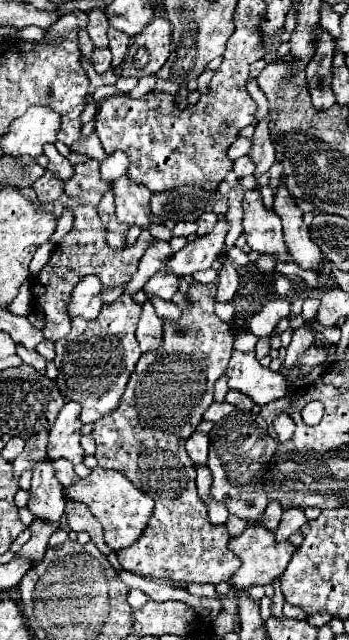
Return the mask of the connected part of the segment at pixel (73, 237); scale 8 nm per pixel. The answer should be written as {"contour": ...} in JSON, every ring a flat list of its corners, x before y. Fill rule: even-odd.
{"contour":[[89,159,85,163,75,165,75,175,69,181,61,181,49,171,41,179,35,181,35,193,41,199,41,203,61,201,61,205,65,209,73,211,73,217,75,217,73,229,64,236,60,244,55,246,51,261,47,261,47,265,37,275,31,277,31,281,33,281,31,293,33,293,35,305,45,317,45,327,43,327,45,339,57,341,63,335,67,335,69,323,71,323,71,319,67,315,67,295,71,293,71,287,75,287,75,283,81,277,97,275,101,279,103,289,119,287,119,285,127,283,127,279,131,279,131,275,137,271,137,265,139,265,143,253,147,251,147,247,151,247,151,243,155,243,151,233,146,230,142,231,135,244,127,249,111,249,107,245,107,241,105,241,107,229,103,227,103,223,97,215,97,205,109,187,111,187,111,183,107,183,99,177,99,161,97,159]]}

